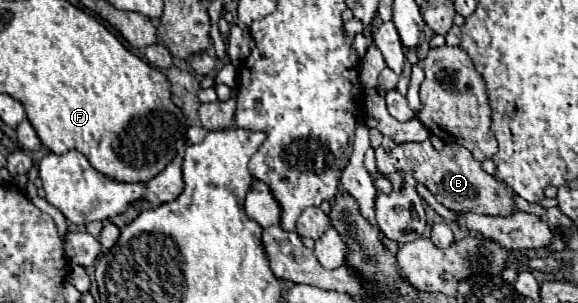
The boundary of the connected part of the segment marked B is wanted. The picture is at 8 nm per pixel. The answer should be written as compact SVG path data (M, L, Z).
M430 139L422 143L404 143L396 145L392 153L384 151L382 147L376 149L376 167L380 173L388 175L392 171L410 171L414 179L430 189L430 193L450 211L472 211L482 215L512 215L516 213L514 207L514 191L506 187L506 183L494 179L482 169L482 163L474 159L474 155L458 145L450 143L444 145L440 151L432 147Z

